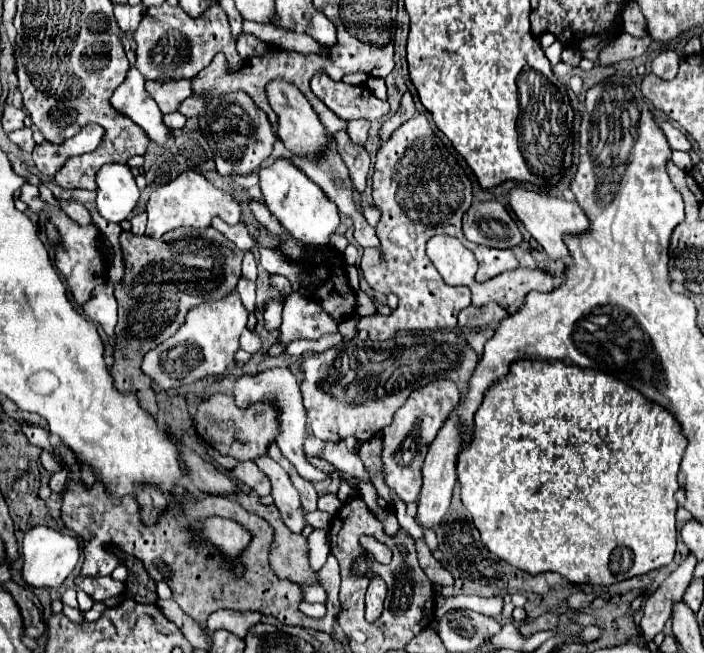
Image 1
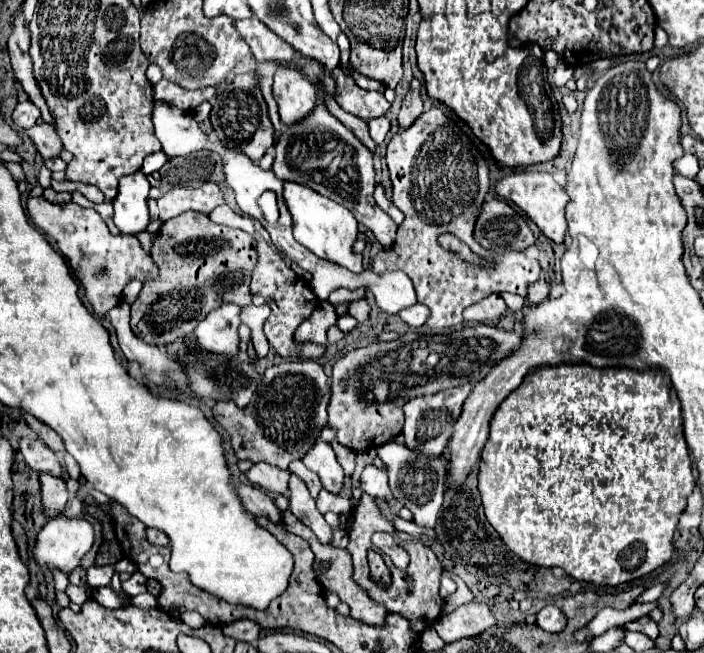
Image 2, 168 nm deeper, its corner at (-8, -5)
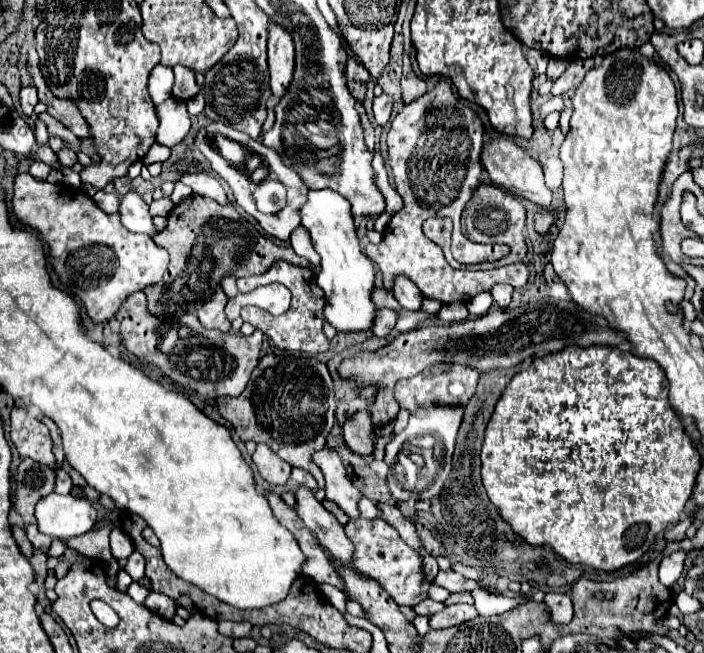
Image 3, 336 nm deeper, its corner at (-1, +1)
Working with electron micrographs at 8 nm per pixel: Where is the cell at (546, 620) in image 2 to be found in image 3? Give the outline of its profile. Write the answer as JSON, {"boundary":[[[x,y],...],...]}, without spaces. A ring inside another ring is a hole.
{"boundary":[[[547,592],[545,596],[545,604],[551,608],[553,620],[555,622],[569,622],[569,618],[573,616],[573,604],[571,604],[571,596],[569,594],[559,594],[559,592]]]}

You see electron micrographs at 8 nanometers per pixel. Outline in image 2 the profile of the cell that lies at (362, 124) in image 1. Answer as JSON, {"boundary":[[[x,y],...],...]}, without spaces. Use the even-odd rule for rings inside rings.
{"boundary":[[[384,116],[382,118],[374,118],[374,120],[368,122],[368,128],[370,128],[370,138],[380,146],[384,142],[388,130],[390,130],[390,122]]]}

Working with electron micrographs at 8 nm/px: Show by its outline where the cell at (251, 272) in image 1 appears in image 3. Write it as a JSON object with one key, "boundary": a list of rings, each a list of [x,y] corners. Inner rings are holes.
{"boundary":[[[267,284],[267,286],[255,288],[253,292],[240,293],[236,298],[229,299],[225,313],[232,322],[240,317],[240,309],[246,305],[253,305],[265,308],[273,316],[279,316],[289,310],[289,302],[291,302],[291,292],[283,284]]]}

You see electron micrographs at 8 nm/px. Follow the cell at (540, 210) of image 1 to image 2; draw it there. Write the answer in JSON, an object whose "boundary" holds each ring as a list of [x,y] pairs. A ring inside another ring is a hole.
{"boundary":[[[514,170],[506,178],[496,184],[496,194],[502,200],[516,204],[526,216],[542,230],[542,234],[552,240],[554,244],[564,244],[566,236],[566,222],[564,222],[564,206],[568,202],[566,190],[554,182],[548,172],[532,172],[532,170]]]}

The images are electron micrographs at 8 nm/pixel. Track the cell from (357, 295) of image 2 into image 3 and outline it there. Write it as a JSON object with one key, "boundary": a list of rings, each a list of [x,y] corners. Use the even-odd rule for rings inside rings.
{"boundary":[[[191,194],[189,198],[181,200],[169,212],[165,230],[153,240],[157,246],[169,250],[171,256],[165,278],[155,286],[145,288],[149,312],[159,318],[179,318],[187,310],[197,312],[211,298],[221,278],[229,272],[233,272],[237,278],[263,274],[277,260],[287,260],[311,271],[314,269],[315,275],[321,271],[320,265],[309,264],[305,258],[297,256],[291,246],[277,244],[269,236],[263,236],[259,230],[255,230],[253,224],[239,216],[233,204],[223,206],[199,194]]]}

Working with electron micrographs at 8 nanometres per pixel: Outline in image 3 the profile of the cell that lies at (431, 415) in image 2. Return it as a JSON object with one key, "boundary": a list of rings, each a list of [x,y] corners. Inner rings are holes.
{"boundary":[[[441,362],[435,364],[433,368],[427,368],[425,372],[407,378],[407,380],[399,380],[395,386],[395,398],[399,400],[401,408],[415,412],[419,406],[431,406],[431,404],[453,404],[453,406],[465,406],[469,402],[469,398],[475,394],[479,382],[479,374],[475,372],[475,368],[463,366],[463,364],[449,364],[449,362]]]}

